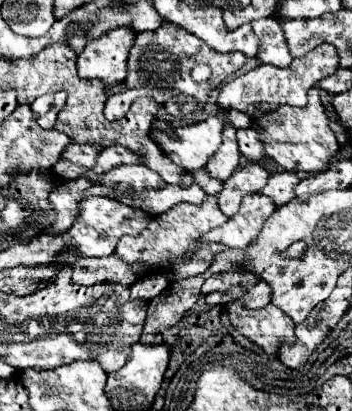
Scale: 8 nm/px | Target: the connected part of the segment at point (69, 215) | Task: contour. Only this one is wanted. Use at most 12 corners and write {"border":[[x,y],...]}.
{"border":[[67,180],[51,192],[57,222],[47,232],[67,232],[83,192],[93,182]]}

